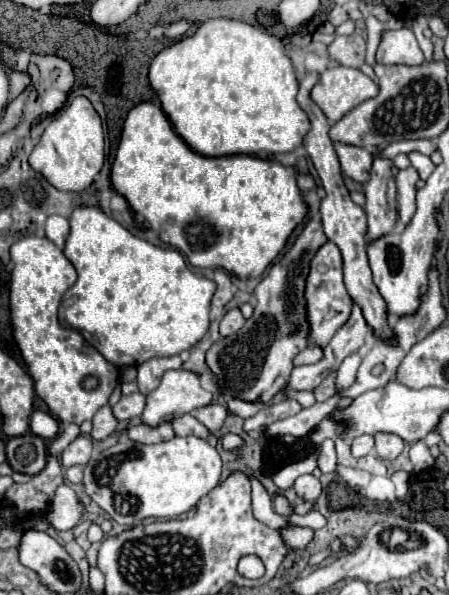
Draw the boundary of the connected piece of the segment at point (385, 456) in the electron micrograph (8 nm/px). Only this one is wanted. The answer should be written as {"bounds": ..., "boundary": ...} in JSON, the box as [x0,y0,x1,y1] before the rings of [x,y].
{"bounds":[374,434,404,460],"boundary":[[[374,434],[374,440],[376,440],[376,452],[382,460],[394,460],[404,448],[404,440],[394,434]]]}

